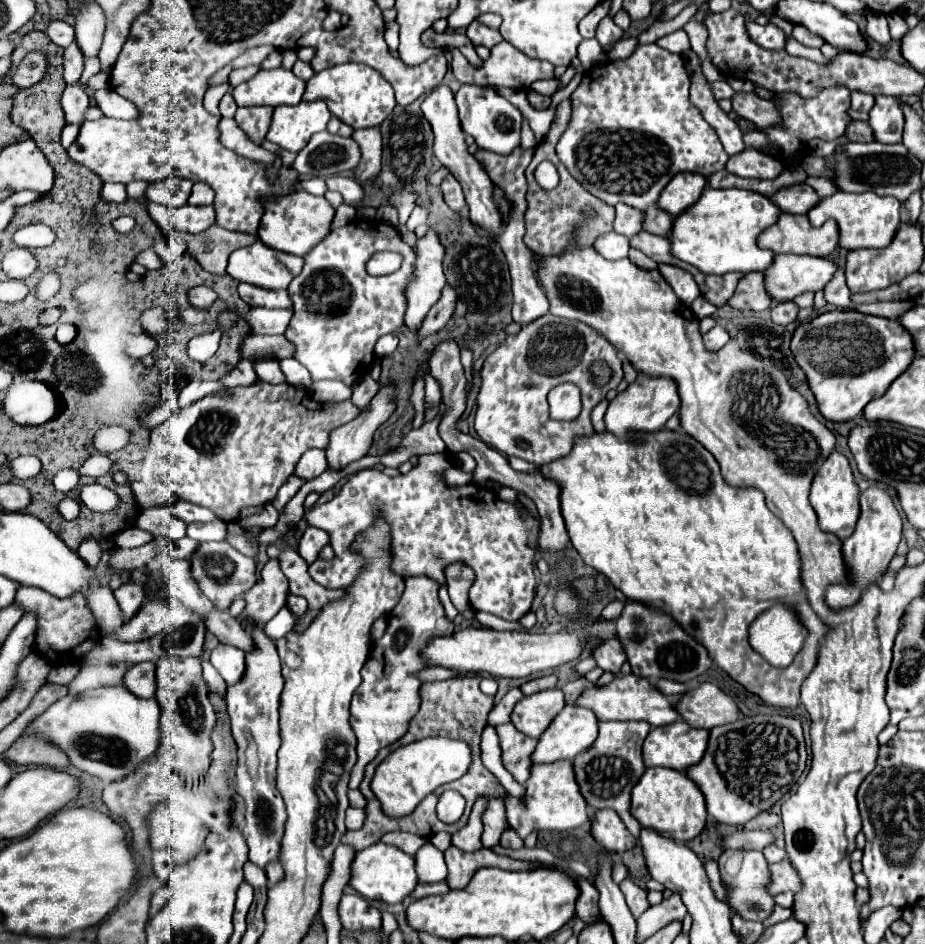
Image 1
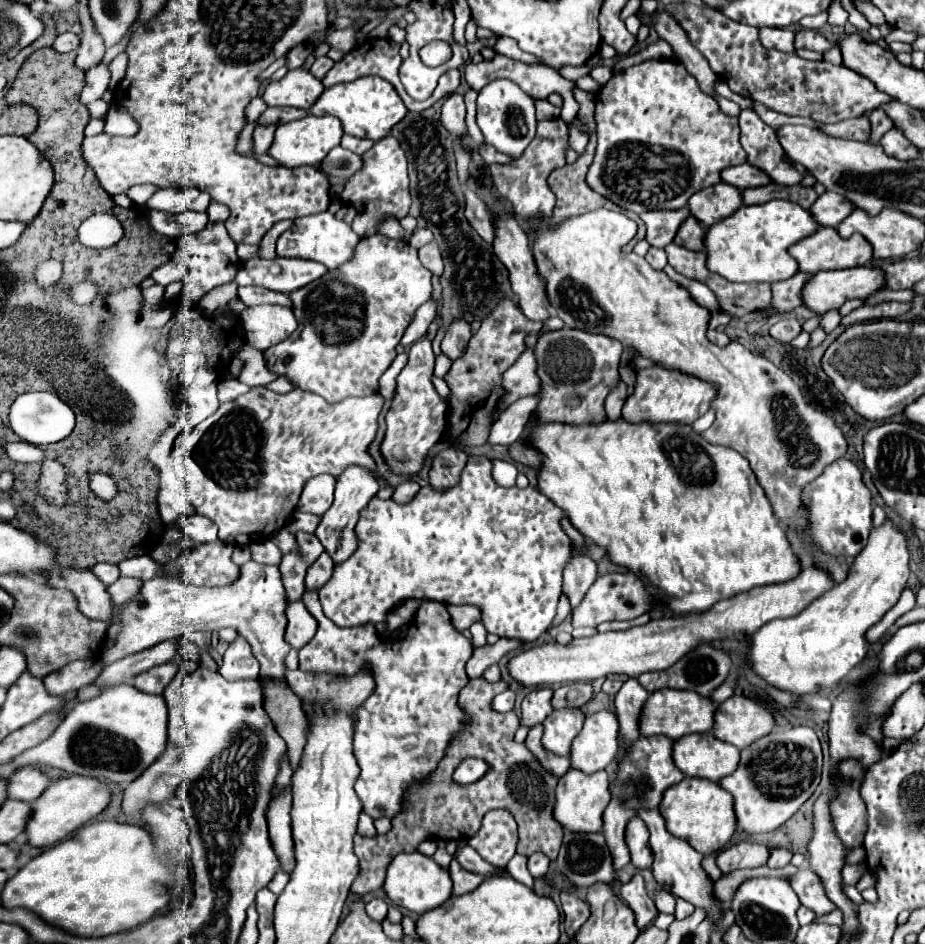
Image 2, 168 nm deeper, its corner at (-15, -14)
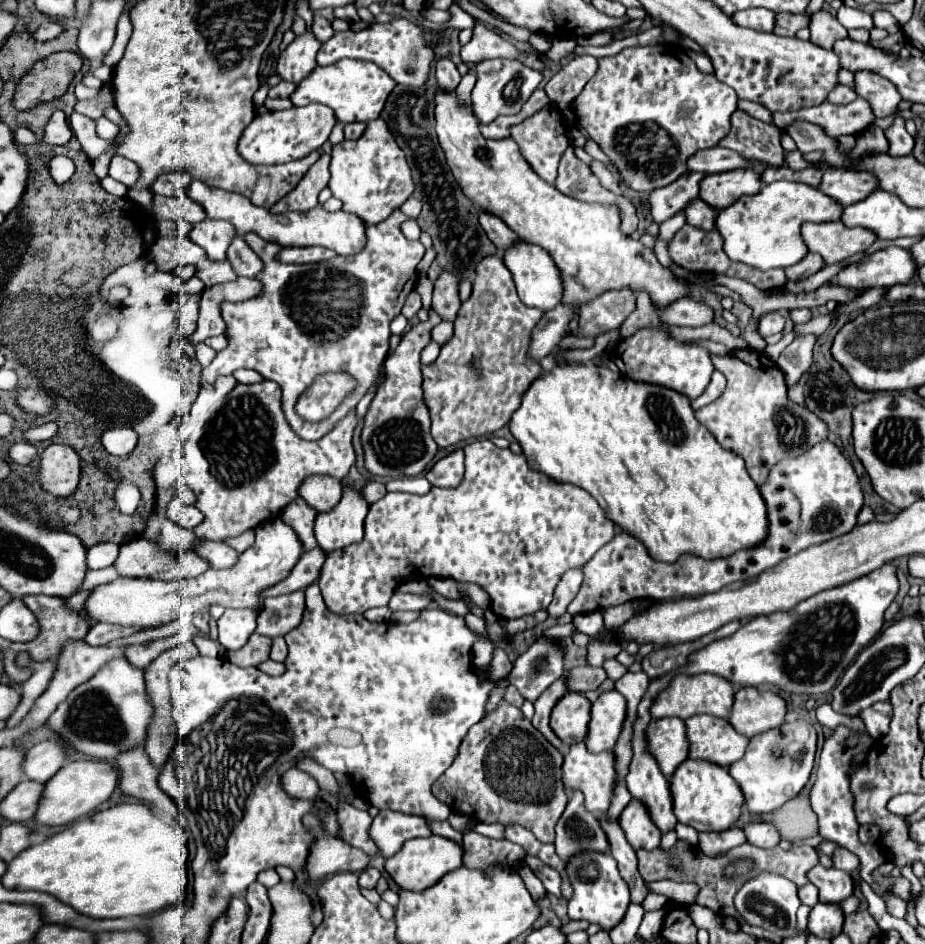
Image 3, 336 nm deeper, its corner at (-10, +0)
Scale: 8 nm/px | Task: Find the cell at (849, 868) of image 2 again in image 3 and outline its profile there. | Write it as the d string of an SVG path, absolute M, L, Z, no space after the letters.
M838 848L834 854L832 854L832 866L834 868L840 868L840 870L846 870L846 872L856 872L858 868L858 856L848 852L846 848Z

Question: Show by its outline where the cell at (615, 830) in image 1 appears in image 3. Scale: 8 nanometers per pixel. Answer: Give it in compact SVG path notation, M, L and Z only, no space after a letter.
M632 798L626 810L622 810L618 822L634 850L658 848L662 832L658 830L658 826L654 826L654 822L650 822L650 814L646 814L646 806L642 806L642 802L638 802L636 798Z

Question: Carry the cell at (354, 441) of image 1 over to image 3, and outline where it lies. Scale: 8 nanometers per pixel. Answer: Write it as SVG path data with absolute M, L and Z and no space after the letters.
M344 490L342 500L330 512L318 512L314 535L324 552L332 552L360 542L364 536L364 518L368 504L356 490Z

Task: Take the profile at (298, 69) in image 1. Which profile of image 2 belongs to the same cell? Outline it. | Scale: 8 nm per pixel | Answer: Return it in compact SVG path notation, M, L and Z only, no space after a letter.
M321 56L321 58L317 58L317 60L313 62L311 74L313 74L317 80L323 80L325 74L331 70L331 66L333 66L333 60L329 60L327 56Z

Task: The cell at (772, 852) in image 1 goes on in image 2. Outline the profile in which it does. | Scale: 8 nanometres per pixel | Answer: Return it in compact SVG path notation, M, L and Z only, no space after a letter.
M775 848L775 850L771 852L771 856L769 856L767 866L769 866L769 868L783 868L783 866L787 866L787 864L789 864L791 856L793 856L793 854L791 854L791 850Z

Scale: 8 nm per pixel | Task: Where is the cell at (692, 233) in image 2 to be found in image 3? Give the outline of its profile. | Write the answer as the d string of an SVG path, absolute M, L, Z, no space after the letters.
M696 198L694 202L690 202L686 206L686 218L688 224L702 228L702 230L714 230L714 218L718 216L716 210L710 210L710 206L706 206L700 198Z

